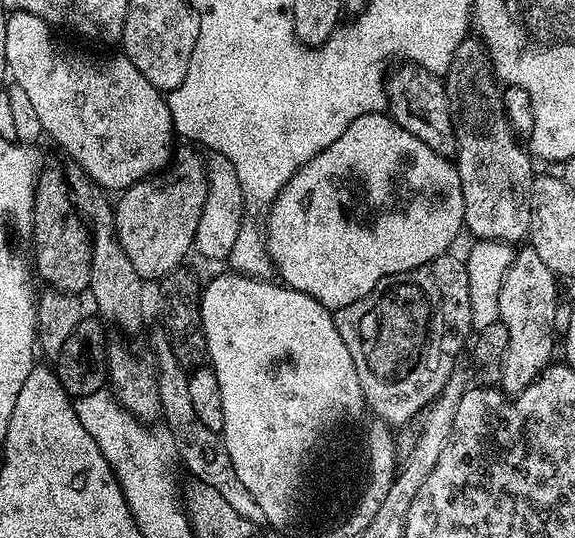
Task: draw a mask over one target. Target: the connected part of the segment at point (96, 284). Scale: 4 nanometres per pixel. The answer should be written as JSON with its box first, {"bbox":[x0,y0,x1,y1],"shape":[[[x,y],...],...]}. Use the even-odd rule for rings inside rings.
{"bbox":[63,163,143,333],"shape":[[[69,163],[66,166],[63,172],[65,182],[69,185],[69,193],[73,196],[73,207],[85,222],[93,242],[88,296],[97,300],[98,314],[106,313],[119,328],[133,333],[141,325],[143,278],[135,271],[135,267],[131,267],[131,259],[123,255],[123,247],[117,242],[117,231],[113,227],[114,206],[105,198],[108,197],[106,190],[96,185],[77,165]]]}

